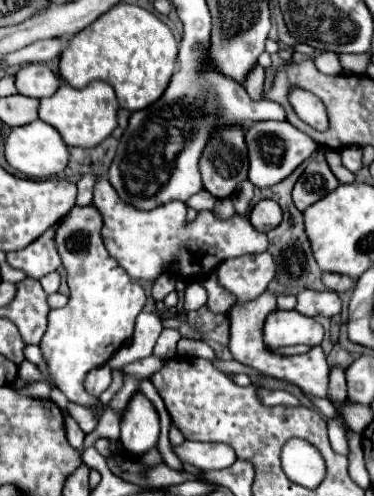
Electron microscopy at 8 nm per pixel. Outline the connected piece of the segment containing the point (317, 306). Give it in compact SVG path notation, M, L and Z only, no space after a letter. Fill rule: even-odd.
M305 289L297 295L297 307L295 309L307 317L315 317L315 315L333 317L333 315L341 313L341 299L333 291Z

